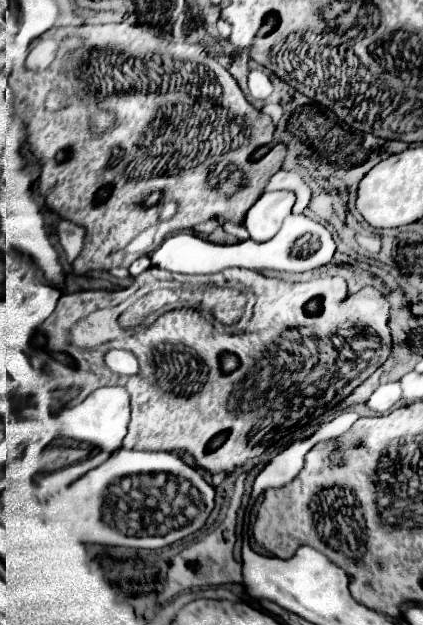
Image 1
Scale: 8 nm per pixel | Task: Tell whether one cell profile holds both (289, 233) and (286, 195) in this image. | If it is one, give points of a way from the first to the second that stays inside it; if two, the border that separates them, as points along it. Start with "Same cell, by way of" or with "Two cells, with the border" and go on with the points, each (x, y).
Two cells, with the border (249, 239), (254, 240), (254, 242), (267, 242), (270, 238), (276, 236), (282, 227), (283, 221), (292, 213)

